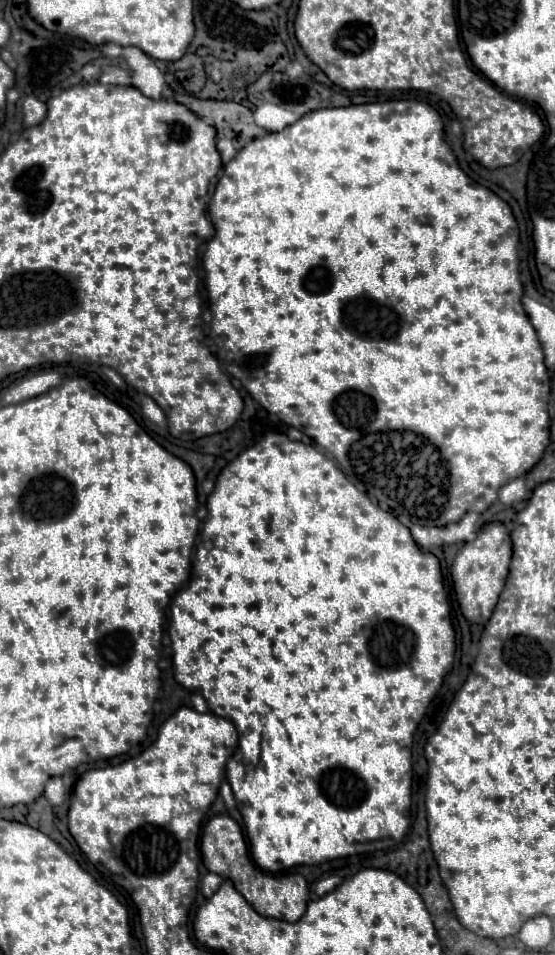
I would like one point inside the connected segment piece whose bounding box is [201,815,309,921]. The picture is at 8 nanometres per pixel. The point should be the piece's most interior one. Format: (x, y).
(224, 850)

